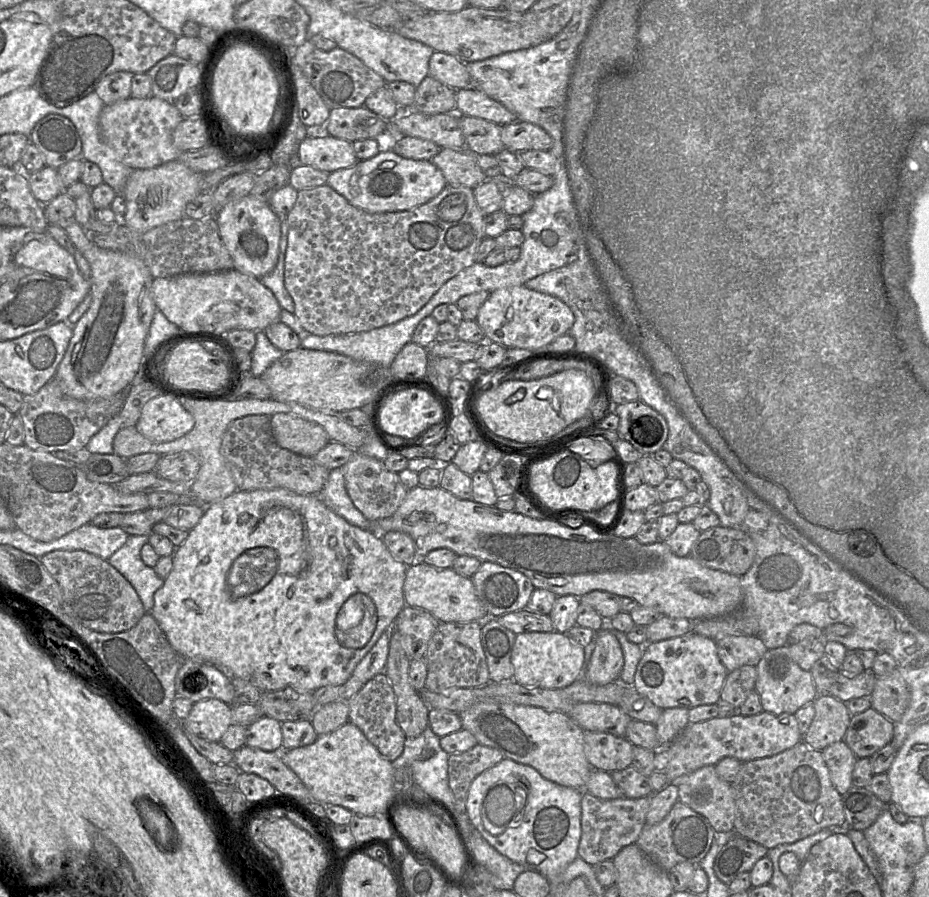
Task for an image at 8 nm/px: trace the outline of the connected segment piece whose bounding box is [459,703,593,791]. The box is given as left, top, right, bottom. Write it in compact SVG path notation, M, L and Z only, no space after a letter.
M479 703L459 715L462 729L471 732L478 744L498 749L504 758L532 766L559 785L585 790L593 770L585 755L585 731L567 713L513 703Z

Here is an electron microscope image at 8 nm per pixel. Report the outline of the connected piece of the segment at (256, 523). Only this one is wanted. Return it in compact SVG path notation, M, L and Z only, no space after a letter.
M286 488L274 489L257 489L257 490L237 490L230 496L207 505L204 513L197 523L189 532L186 540L176 547L173 553L173 566L169 575L164 579L162 587L154 593L154 605L149 612L158 623L159 627L165 634L172 648L180 654L184 659L202 660L213 664L229 678L242 678L249 681L262 692L271 692L283 690L285 688L294 689L298 692L315 692L324 686L341 686L347 682L352 675L357 664L370 651L370 649L379 640L380 636L386 631L388 626L397 618L402 609L406 606L404 598L404 583L408 566L397 561L389 552L384 544L381 534L375 531L363 530L357 526L350 524L343 517L332 511L321 499L319 495L300 495Z

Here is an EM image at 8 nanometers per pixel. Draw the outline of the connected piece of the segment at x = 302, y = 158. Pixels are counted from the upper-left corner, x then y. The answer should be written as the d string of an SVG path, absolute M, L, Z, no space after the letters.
M328 135L306 137L300 144L297 162L331 173L338 169L350 168L358 162L350 141Z

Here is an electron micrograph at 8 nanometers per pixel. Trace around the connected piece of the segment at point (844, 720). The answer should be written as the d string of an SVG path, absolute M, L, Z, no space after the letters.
M817 696L813 705L815 716L802 742L812 749L823 751L844 740L852 715L846 703L833 696Z

